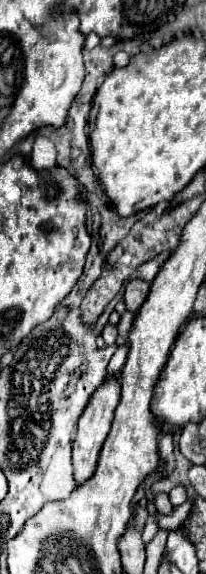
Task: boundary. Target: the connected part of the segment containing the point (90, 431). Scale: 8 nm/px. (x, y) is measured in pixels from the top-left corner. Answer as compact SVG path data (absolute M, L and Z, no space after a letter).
M109 378L105 380L89 398L81 418L79 418L79 426L77 426L77 436L75 436L75 442L73 442L73 470L75 470L75 482L77 484L83 484L87 482L93 472L95 472L95 466L97 466L97 456L99 456L99 450L111 430L111 420L113 420L113 410L119 402L119 378Z

